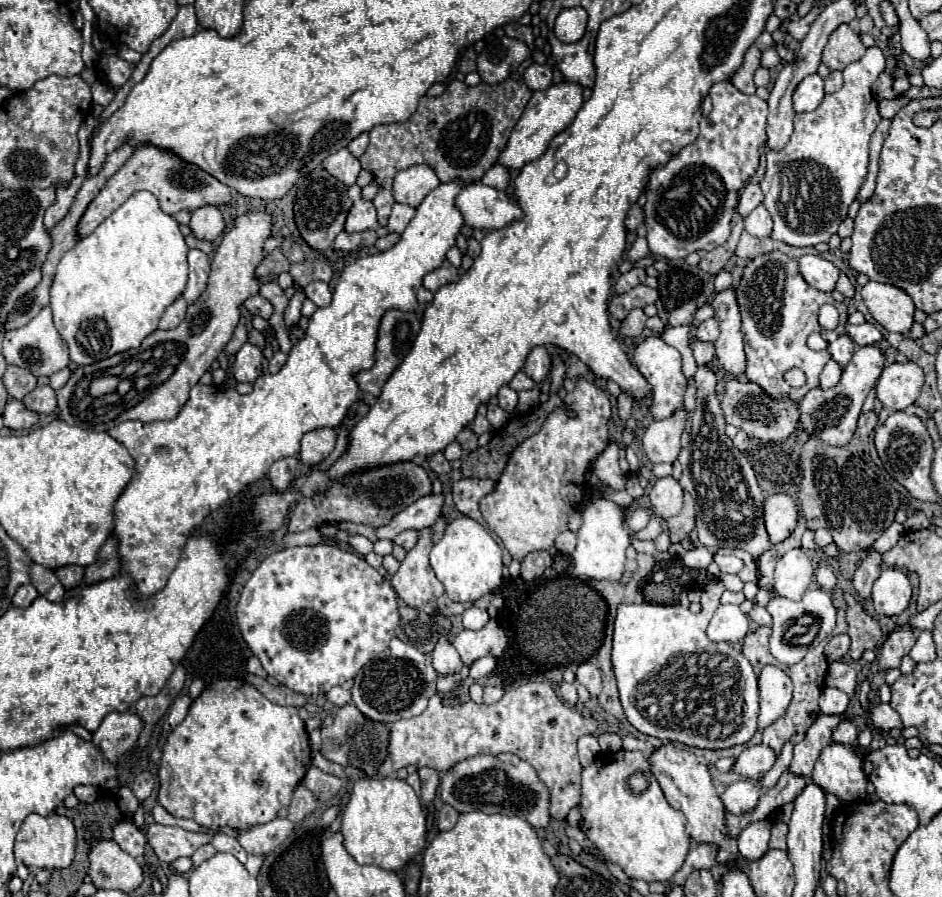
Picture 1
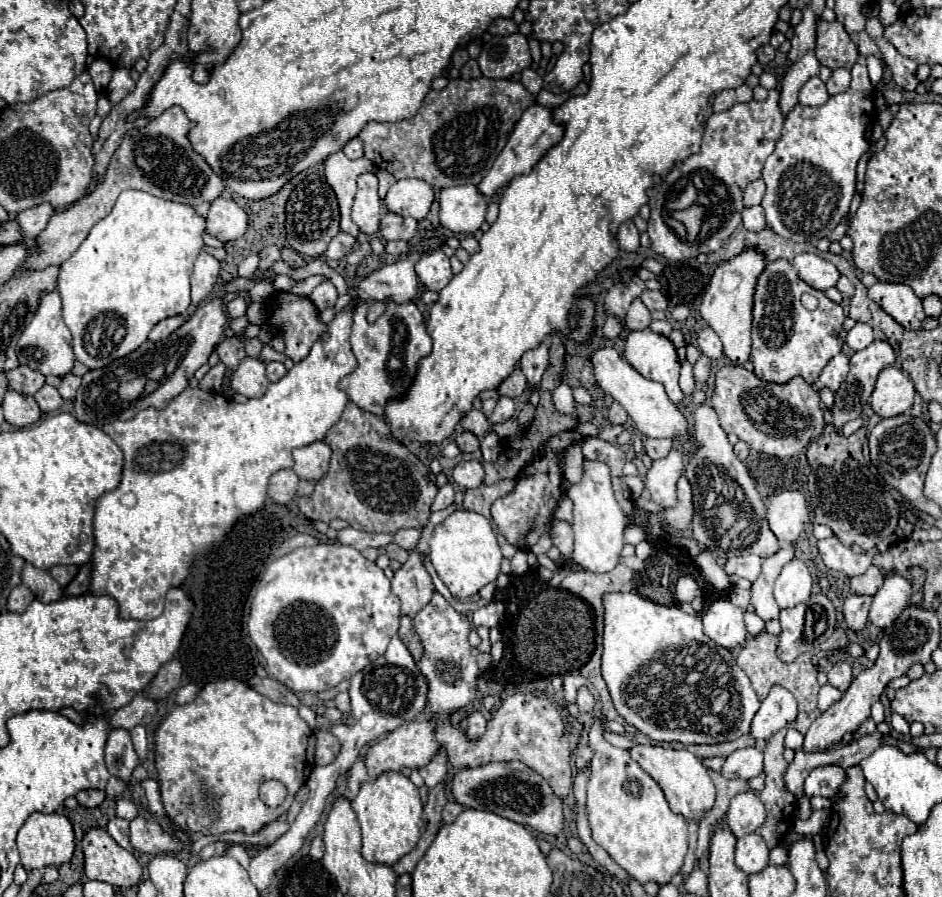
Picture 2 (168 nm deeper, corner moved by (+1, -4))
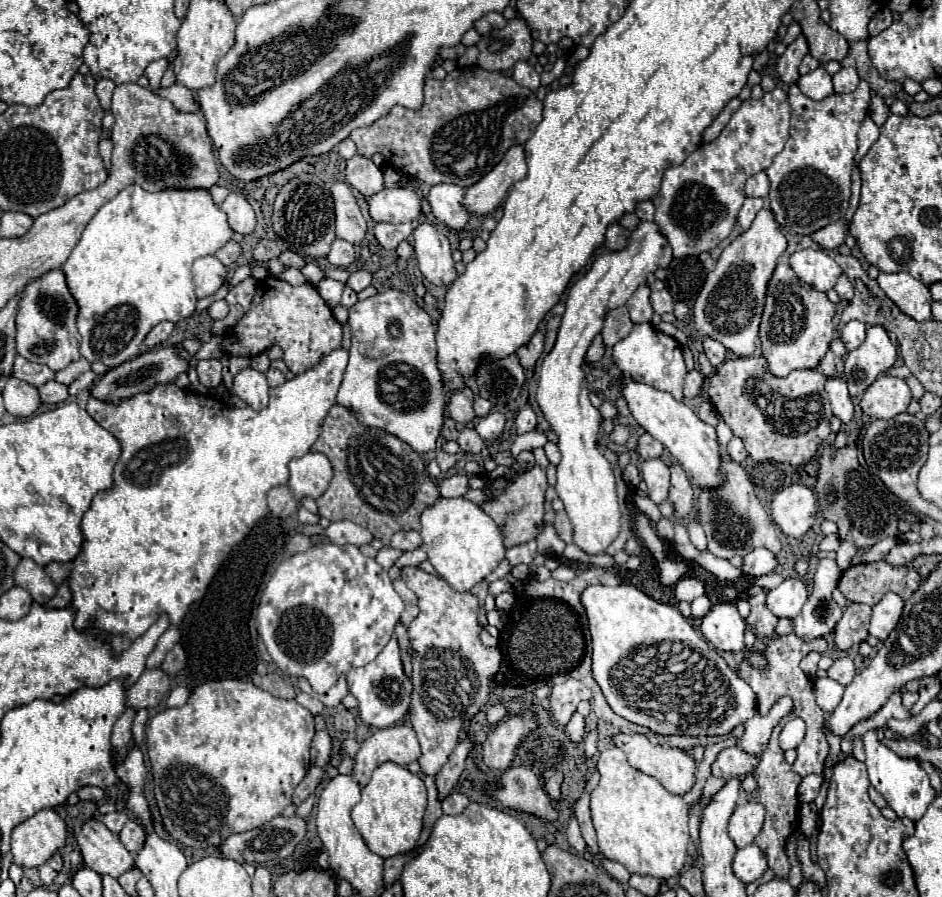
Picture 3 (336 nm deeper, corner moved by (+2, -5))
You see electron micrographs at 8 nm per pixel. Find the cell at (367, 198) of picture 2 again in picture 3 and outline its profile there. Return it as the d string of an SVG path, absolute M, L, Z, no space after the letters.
M358 154L346 162L346 182L364 198L378 194L384 188L380 168L370 158Z

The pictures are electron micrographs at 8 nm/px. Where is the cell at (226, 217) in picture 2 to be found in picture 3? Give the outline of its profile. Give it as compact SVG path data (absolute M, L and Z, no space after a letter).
M232 192L220 206L222 212L228 216L228 224L234 232L250 234L256 226L256 214L252 206L246 202L246 198L240 192Z

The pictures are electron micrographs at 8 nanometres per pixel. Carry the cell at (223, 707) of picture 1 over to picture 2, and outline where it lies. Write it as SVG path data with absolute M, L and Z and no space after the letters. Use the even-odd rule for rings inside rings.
M221 679L221 681L213 681L213 683L207 683L201 693L187 705L175 705L171 709L171 713L165 717L163 723L157 725L155 729L155 769L159 773L159 789L161 789L161 801L163 801L163 807L165 807L165 813L167 817L183 831L191 833L191 835L221 835L221 833L229 833L229 831L241 831L241 833L257 833L261 827L269 825L271 821L275 821L281 813L285 813L295 797L295 793L299 791L299 787L307 781L307 777L311 775L313 771L313 755L315 755L315 735L311 731L311 727L299 717L297 709L291 707L291 705L279 705L279 703L273 703L269 701L267 697L259 695L255 689L251 689L247 683L243 681L235 681L235 679ZM265 781L281 781L285 787L287 787L287 799L283 805L271 809L267 807L261 799L259 799L259 785L265 783Z

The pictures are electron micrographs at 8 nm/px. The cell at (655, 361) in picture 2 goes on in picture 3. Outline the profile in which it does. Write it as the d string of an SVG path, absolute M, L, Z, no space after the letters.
M636 324L624 340L614 344L612 358L616 366L622 370L622 374L630 376L632 380L638 380L658 390L670 392L680 402L684 400L682 382L686 376L686 366L684 366L680 344L672 336L666 336L664 332L656 330L652 324Z

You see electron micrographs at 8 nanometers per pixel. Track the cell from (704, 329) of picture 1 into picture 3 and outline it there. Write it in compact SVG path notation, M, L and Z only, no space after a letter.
M704 338L704 354L712 362L712 366L718 366L726 358L726 348L720 342L712 340L712 338Z

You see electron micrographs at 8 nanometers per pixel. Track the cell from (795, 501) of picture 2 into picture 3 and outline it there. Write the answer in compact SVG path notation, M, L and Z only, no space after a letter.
M802 484L784 488L772 500L772 520L790 538L802 538L816 520L816 496Z

